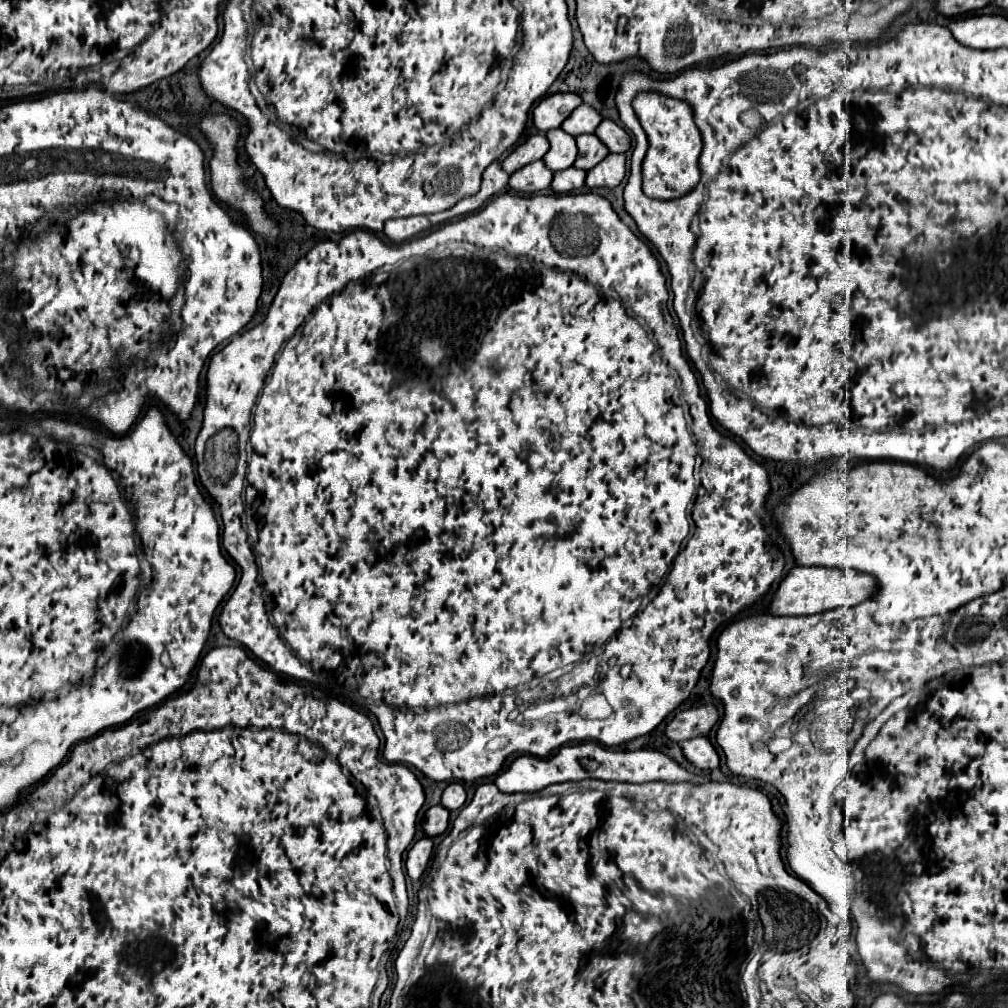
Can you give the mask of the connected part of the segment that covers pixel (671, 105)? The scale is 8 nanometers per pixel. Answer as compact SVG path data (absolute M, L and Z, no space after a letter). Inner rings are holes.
M637 93L633 99L635 115L645 129L649 147L643 159L643 191L653 199L677 199L695 187L701 179L699 155L701 155L701 133L697 129L691 107L681 101L661 93ZM651 135L657 135L657 139Z

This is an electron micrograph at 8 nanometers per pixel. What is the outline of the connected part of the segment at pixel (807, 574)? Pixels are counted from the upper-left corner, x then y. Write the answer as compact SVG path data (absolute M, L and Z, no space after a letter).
M793 567L789 575L779 583L777 591L767 605L767 613L773 615L811 615L821 613L825 607L853 607L875 593L875 581L869 575L859 575L853 569L827 569L827 567Z

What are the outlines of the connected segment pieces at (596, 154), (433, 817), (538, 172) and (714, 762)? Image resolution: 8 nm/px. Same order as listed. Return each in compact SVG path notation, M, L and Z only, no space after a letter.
M577 135L575 141L579 149L579 155L575 159L577 169L587 171L589 167L595 167L609 153L609 149L597 139L597 135Z
M435 805L425 811L423 821L421 821L421 829L427 837L435 837L447 829L447 823L449 823L449 811L441 805Z
M533 161L509 177L509 187L517 193L535 193L535 191L549 189L549 183L553 177L551 173L553 171L549 171L543 165L543 161Z
M693 737L681 743L683 755L689 763L693 763L699 769L715 769L719 767L719 755L709 743L707 737Z

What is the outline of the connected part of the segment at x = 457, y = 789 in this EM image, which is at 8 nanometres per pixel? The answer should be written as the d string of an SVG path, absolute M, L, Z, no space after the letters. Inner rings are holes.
M449 783L441 795L441 805L445 805L449 811L453 811L453 809L463 807L465 797L467 797L467 793L459 783Z

